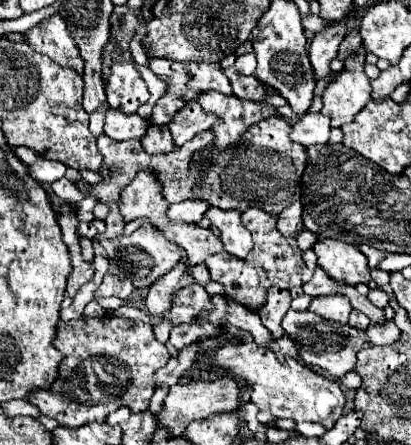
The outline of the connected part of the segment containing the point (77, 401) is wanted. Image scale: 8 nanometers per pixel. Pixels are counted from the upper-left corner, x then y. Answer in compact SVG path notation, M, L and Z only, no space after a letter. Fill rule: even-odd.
M82 317L70 323L60 321L54 347L64 355L58 367L58 377L50 389L32 391L28 395L28 401L36 405L42 415L56 419L62 427L82 427L92 421L104 423L106 415L122 405L128 405L132 411L146 411L150 397L154 393L154 375L170 359L166 345L154 337L150 323L120 317L96 317L96 319Z

